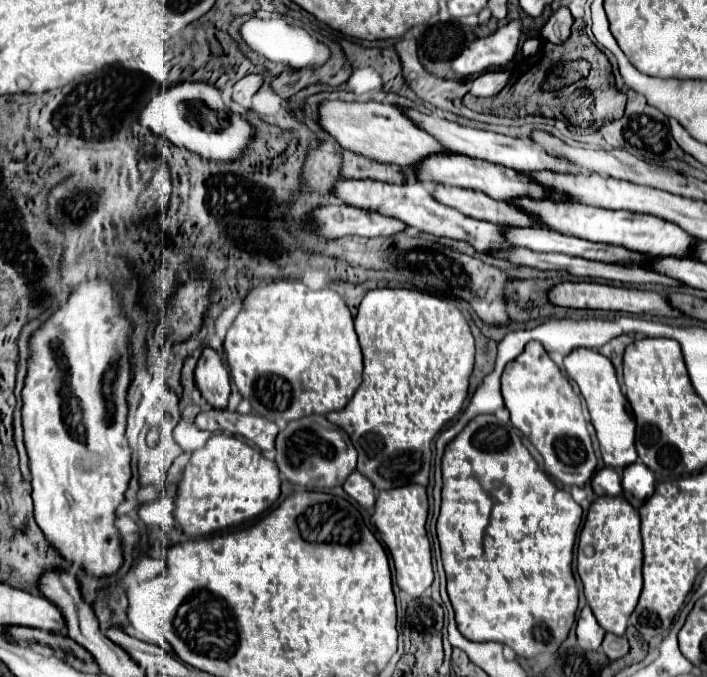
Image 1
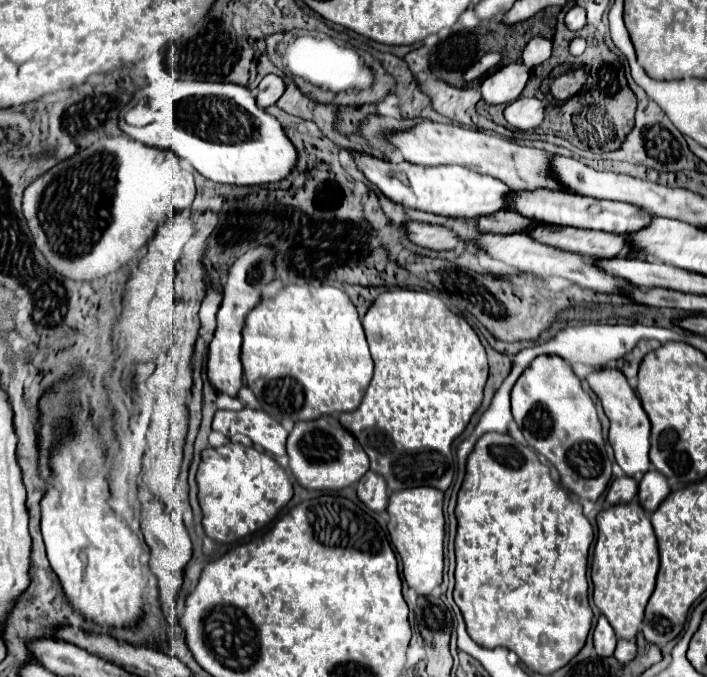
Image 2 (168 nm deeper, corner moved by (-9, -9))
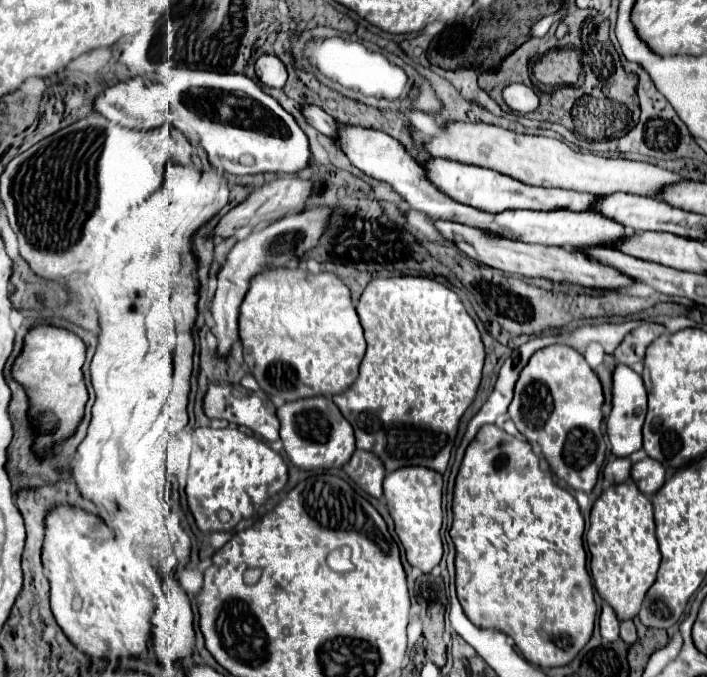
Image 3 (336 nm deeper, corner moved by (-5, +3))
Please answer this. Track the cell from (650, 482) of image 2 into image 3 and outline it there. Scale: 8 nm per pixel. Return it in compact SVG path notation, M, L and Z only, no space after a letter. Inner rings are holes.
M644 458L632 466L632 480L640 488L640 492L652 496L664 484L664 466L652 458Z

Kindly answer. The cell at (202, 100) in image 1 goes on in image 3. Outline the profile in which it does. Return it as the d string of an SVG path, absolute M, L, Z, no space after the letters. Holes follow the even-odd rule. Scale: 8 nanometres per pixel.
M174 68L172 76L158 76L152 86L146 86L146 80L150 80L148 74L106 88L96 98L94 110L114 124L134 130L152 130L170 122L198 148L198 154L204 156L210 166L226 174L298 174L310 164L306 134L296 120L248 76Z

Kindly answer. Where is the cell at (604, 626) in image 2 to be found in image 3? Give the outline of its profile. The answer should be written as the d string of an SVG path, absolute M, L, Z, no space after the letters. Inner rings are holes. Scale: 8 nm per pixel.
M602 604L598 626L600 626L600 634L602 634L604 640L608 640L608 642L618 640L618 626L620 626L620 622L618 622L614 610L608 604Z

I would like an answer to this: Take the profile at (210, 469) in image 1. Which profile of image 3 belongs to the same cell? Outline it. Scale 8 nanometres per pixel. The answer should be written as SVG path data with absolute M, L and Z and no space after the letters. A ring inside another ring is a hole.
M196 428L194 430L194 446L192 446L192 458L190 458L190 470L188 470L188 484L186 484L186 496L188 506L196 518L196 524L202 532L230 532L240 520L252 518L268 498L276 496L288 480L288 466L282 460L278 452L274 452L264 440L256 436L248 436L240 432L238 428ZM228 510L232 514L230 522L220 522L218 512Z

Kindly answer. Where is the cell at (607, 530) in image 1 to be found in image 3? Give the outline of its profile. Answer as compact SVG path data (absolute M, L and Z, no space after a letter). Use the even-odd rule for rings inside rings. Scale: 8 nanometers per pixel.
M634 482L616 484L604 490L592 506L586 542L590 550L592 580L600 598L614 608L620 622L632 620L638 614L648 588L654 584L660 566L650 498L644 496Z

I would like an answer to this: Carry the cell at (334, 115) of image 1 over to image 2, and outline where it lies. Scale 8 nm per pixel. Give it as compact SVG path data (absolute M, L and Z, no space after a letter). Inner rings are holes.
M430 120L420 122L416 128L406 132L396 132L390 136L390 142L400 148L404 160L422 166L442 166L442 164L458 164L474 172L482 172L504 180L512 190L552 190L552 192L568 192L560 184L560 180L552 172L552 152L520 146L514 140L502 138L498 134L486 134L482 130L470 130L454 124L436 124Z

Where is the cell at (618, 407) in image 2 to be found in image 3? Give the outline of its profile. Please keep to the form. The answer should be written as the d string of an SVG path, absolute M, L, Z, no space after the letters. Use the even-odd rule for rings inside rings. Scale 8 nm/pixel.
M618 364L612 372L612 412L608 416L608 438L612 452L620 458L630 456L642 448L642 424L646 418L646 390L642 378L624 364Z

